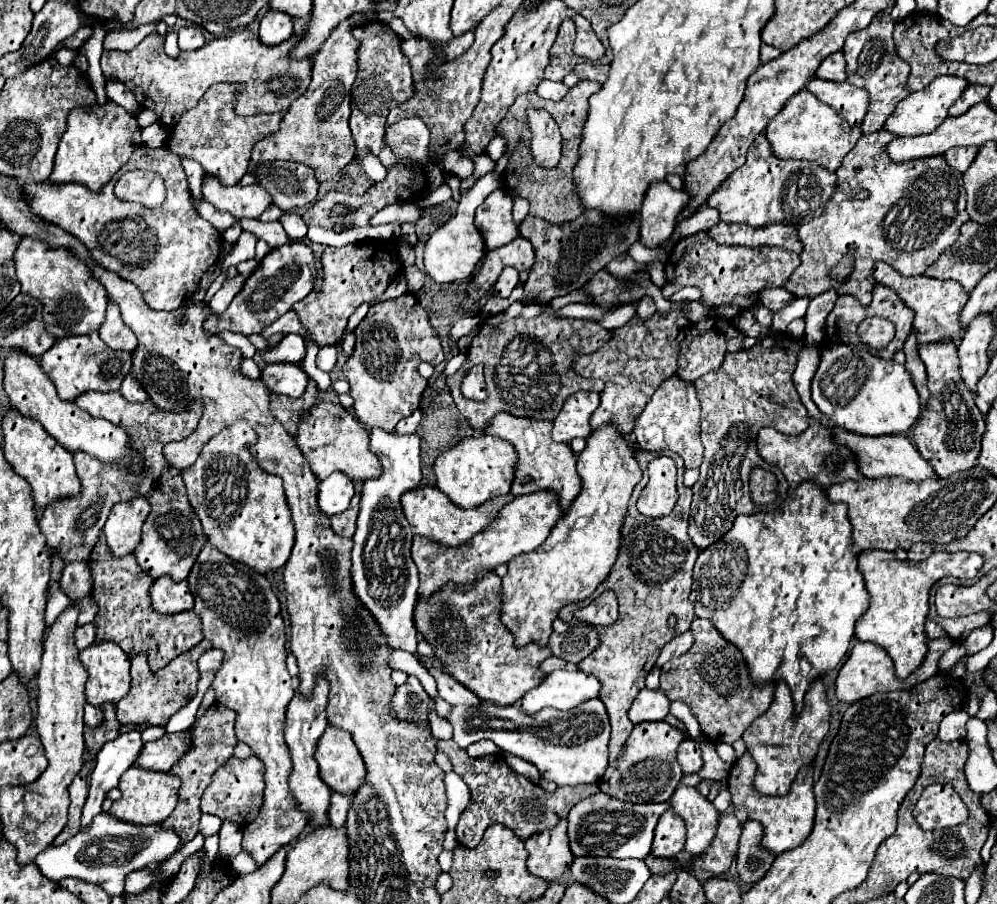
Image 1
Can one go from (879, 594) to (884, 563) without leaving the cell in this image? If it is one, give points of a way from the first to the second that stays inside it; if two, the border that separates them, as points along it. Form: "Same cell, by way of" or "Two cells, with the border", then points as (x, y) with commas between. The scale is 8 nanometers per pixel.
Same cell, by way of (880, 579)

